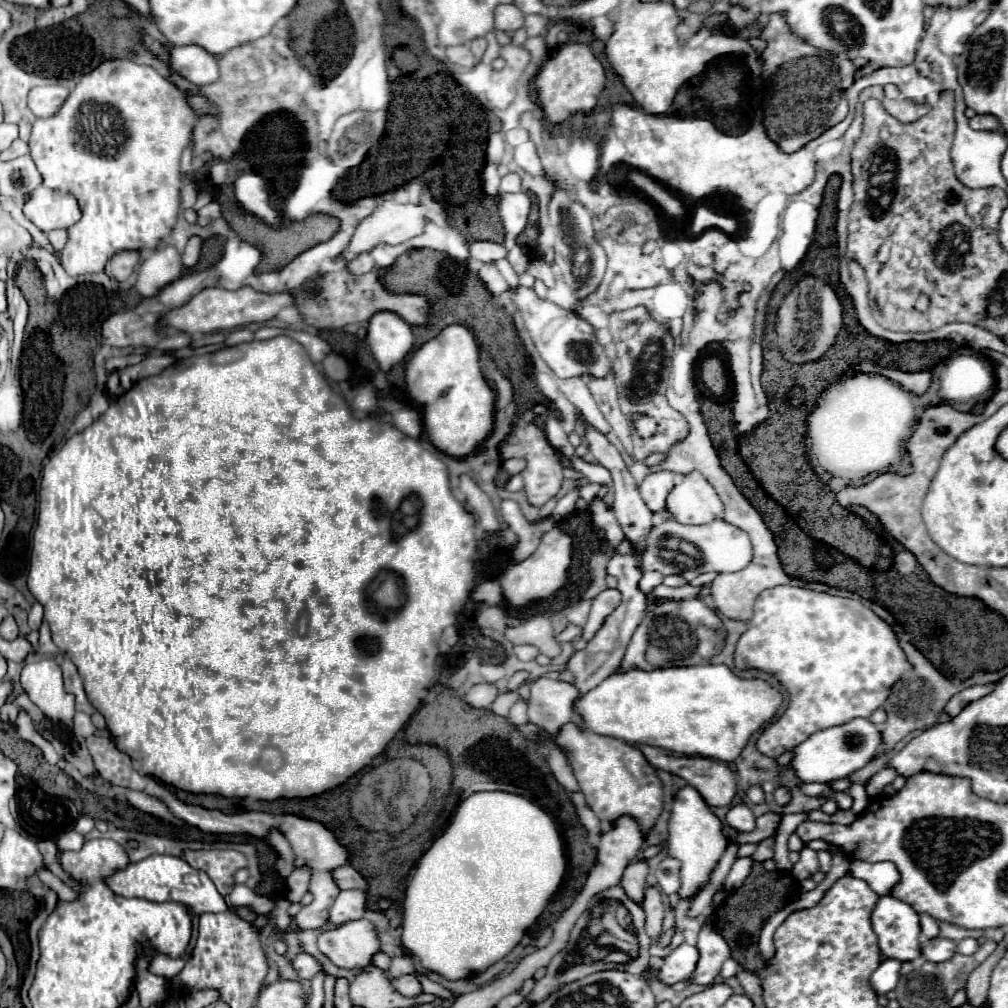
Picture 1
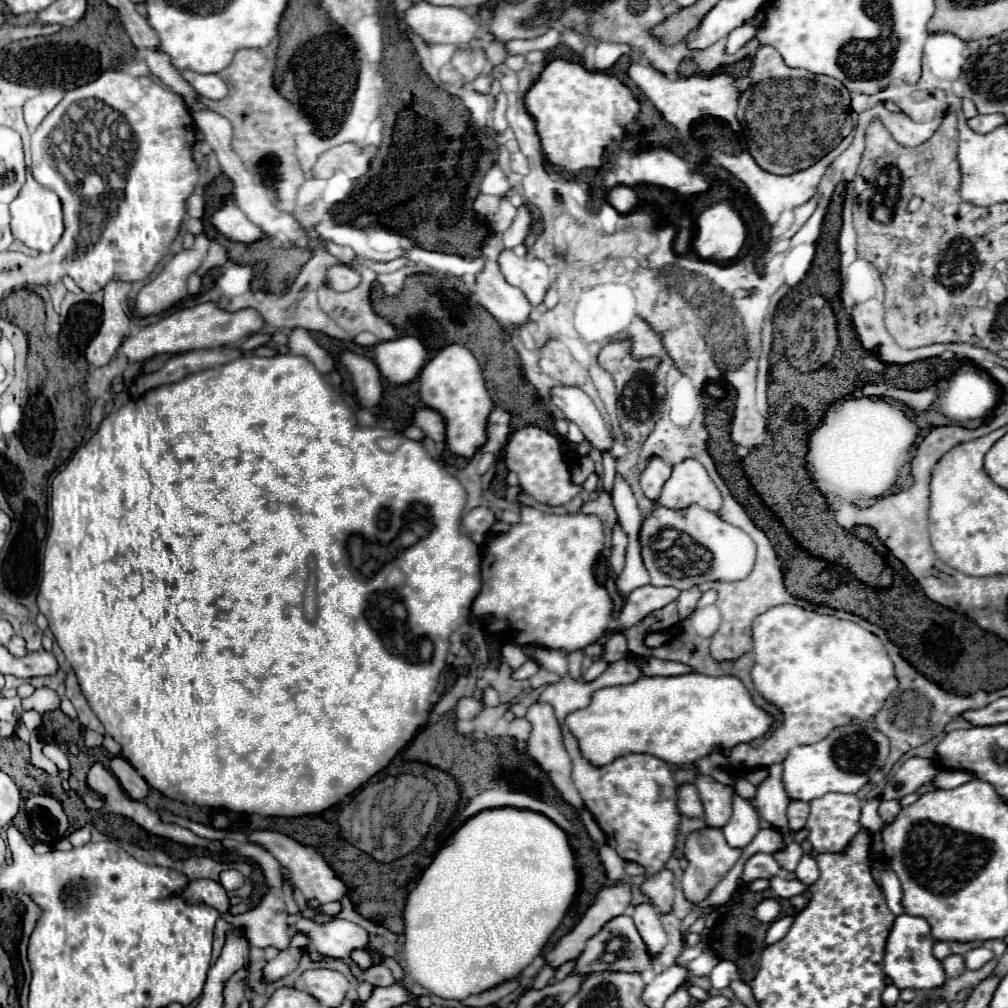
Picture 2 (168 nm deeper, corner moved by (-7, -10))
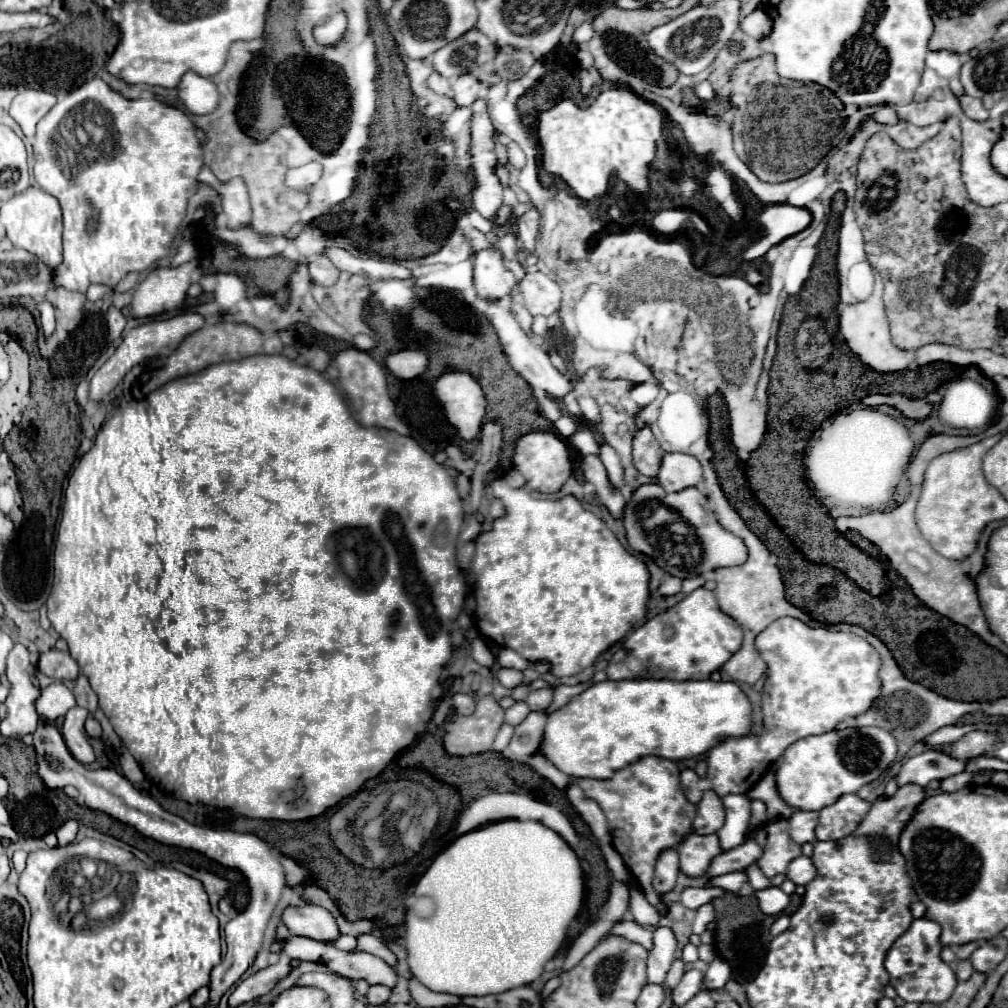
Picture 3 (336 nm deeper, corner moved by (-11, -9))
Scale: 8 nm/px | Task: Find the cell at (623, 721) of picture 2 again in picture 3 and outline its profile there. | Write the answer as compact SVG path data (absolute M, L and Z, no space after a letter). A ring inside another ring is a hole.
M641 679L641 681L603 681L603 683L595 683L593 687L589 687L587 691L583 691L581 695L573 697L567 705L563 705L561 709L553 711L547 717L547 727L545 727L545 739L541 743L541 753L545 753L565 775L571 777L591 777L591 779L607 779L611 777L615 771L623 769L625 765L629 765L631 761L637 761L639 757L647 757L647 755L657 755L657 757L665 757L671 761L679 761L679 759L693 759L697 755L707 753L715 743L721 743L729 737L745 737L751 733L753 727L753 705L749 701L749 697L743 693L743 689L735 683L735 681L671 681L671 679Z

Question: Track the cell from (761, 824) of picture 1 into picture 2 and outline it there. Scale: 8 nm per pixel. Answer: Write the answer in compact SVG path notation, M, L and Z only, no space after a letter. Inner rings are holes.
M703 828L703 830L691 832L685 840L685 860L689 866L683 870L683 882L681 882L685 898L693 904L701 902L719 884L719 880L733 868L739 856L741 856L741 850L727 846L723 832L719 828Z

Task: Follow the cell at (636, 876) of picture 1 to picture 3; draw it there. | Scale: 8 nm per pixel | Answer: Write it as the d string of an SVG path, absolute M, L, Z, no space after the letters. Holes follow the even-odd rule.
M655 927L653 931L653 947L647 955L647 979L649 983L663 983L665 975L675 959L677 941L669 927Z

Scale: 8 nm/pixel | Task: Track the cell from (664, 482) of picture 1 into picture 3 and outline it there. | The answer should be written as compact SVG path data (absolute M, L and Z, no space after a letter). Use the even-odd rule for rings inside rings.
M645 427L637 431L633 441L633 465L637 467L637 471L645 477L655 479L661 467L661 459L663 459L663 449L659 447L651 429Z

